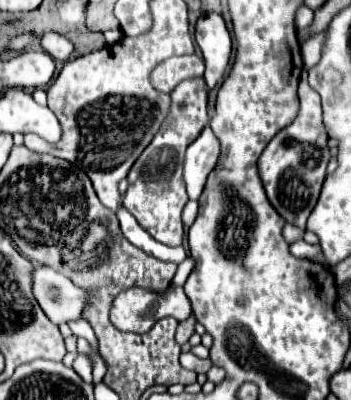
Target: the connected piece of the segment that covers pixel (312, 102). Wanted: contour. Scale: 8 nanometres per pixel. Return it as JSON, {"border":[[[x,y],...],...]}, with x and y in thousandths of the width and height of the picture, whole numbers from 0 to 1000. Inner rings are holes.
{"border":[[[860,175],[846,228],[855,253],[846,295],[778,340],[738,395],[738,440],[772,515],[812,555],[840,560],[858,575],[875,560],[880,530],[903,510],[909,475],[926,450],[926,420],[943,395],[932,370],[932,330],[915,305],[915,248],[880,215],[875,195],[875,175]]]}

